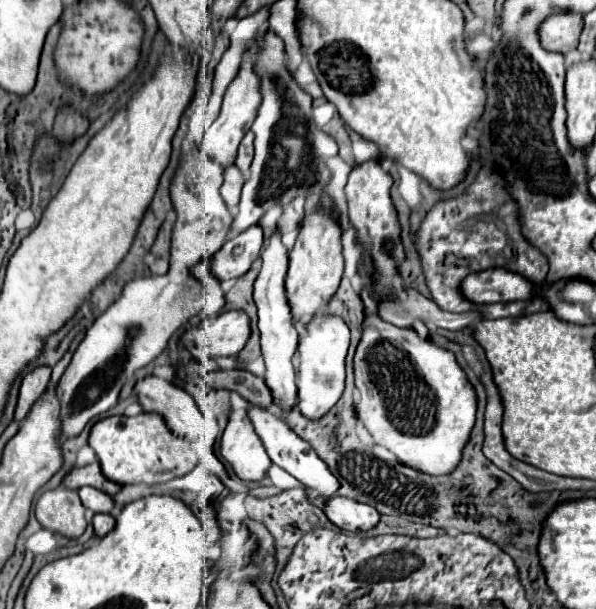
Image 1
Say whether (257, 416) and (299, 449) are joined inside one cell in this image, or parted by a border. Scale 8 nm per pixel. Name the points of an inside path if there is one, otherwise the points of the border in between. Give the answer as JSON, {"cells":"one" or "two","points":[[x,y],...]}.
{"cells":"one","points":[[273,442]]}

